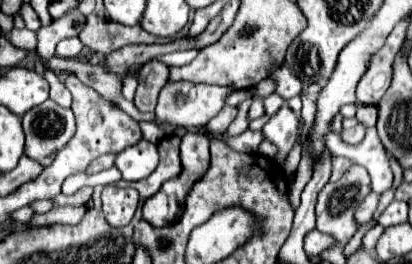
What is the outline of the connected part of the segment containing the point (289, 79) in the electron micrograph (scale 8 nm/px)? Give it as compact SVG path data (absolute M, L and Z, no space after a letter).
M279 66L271 76L275 76L275 80L277 80L277 90L275 90L275 92L277 92L281 98L289 100L289 98L301 94L303 82L301 82L293 72L289 72L289 68Z

